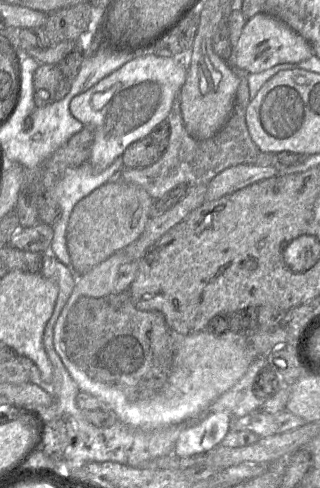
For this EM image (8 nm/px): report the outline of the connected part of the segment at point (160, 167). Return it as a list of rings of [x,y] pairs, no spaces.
[[[229,64],[228,66],[237,75],[239,79],[239,86],[237,88],[233,110],[227,122],[222,127],[222,129],[213,137],[208,139],[197,140],[193,138],[187,132],[184,126],[182,112],[180,109],[180,92],[179,92],[178,96],[175,98],[173,102],[172,108],[167,117],[167,122],[170,125],[170,136],[169,136],[168,145],[164,153],[159,158],[159,160],[155,162],[154,164],[144,168],[125,168],[124,167],[115,179],[120,179],[127,183],[136,184],[144,188],[153,199],[160,199],[166,193],[168,193],[169,191],[171,191],[172,189],[180,185],[187,185],[188,187],[193,187],[200,184],[207,185],[208,182],[213,177],[215,177],[220,172],[222,172],[223,170],[229,167],[239,165],[239,164],[255,164],[260,150],[256,146],[256,144],[253,142],[249,134],[248,127],[246,124],[246,117],[245,117],[246,109],[250,102],[247,75],[251,73],[247,73],[236,66],[230,66]]]

